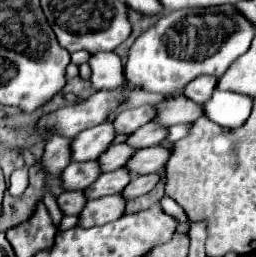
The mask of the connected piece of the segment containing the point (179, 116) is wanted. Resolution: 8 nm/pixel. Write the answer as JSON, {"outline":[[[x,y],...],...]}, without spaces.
{"outline":[[[183,95],[173,101],[163,101],[157,105],[157,119],[155,123],[177,125],[177,123],[193,123],[203,115],[203,107],[191,103]]]}

